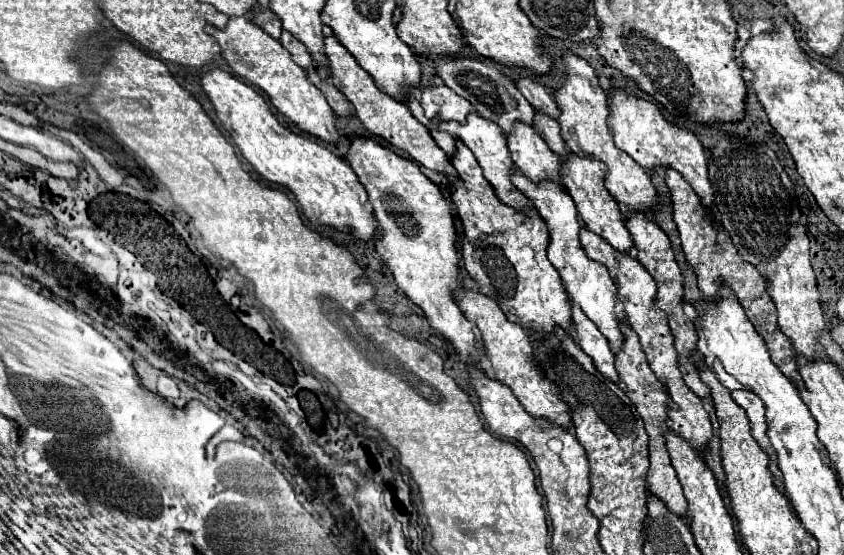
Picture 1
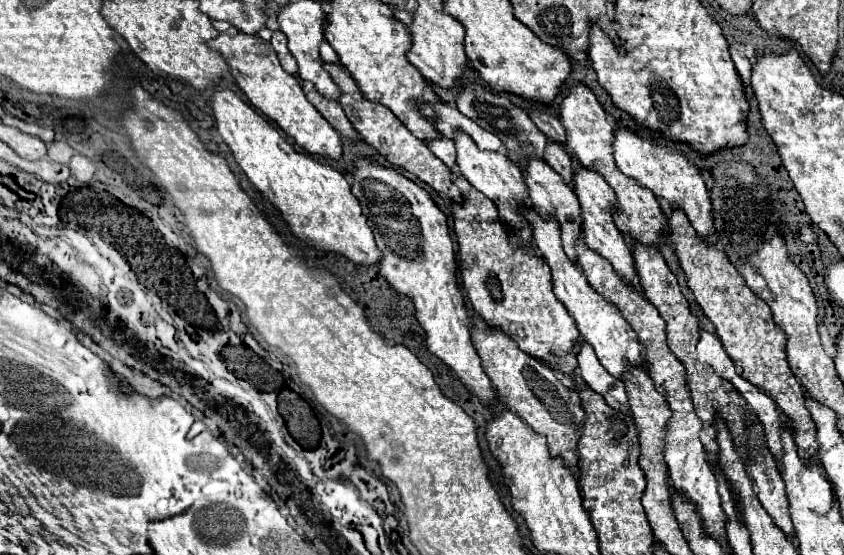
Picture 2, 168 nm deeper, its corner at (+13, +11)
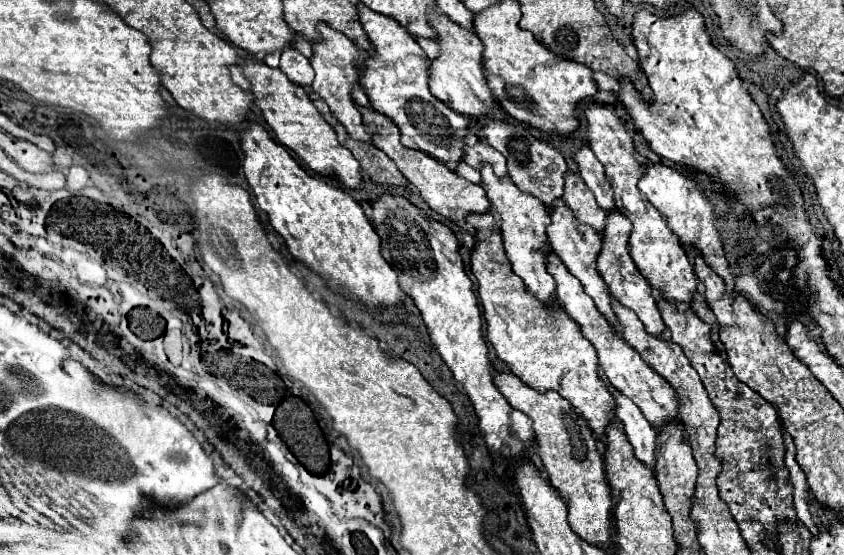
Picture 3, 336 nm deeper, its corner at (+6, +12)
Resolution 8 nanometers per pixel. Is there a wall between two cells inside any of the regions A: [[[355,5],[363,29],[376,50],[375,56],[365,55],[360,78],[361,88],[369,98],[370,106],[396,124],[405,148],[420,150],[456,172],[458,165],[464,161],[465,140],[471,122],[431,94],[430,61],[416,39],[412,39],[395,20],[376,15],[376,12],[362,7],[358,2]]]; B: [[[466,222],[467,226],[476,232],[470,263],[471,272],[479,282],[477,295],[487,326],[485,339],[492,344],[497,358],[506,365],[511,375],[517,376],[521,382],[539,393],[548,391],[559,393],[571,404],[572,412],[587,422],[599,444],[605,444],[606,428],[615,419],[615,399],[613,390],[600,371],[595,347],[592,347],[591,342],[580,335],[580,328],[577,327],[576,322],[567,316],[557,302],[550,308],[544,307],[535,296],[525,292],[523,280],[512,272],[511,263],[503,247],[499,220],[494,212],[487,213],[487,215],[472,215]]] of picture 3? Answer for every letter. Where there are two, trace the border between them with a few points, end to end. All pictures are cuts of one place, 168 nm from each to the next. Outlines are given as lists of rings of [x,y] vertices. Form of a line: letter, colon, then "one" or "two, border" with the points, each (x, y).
A: one
B: one

